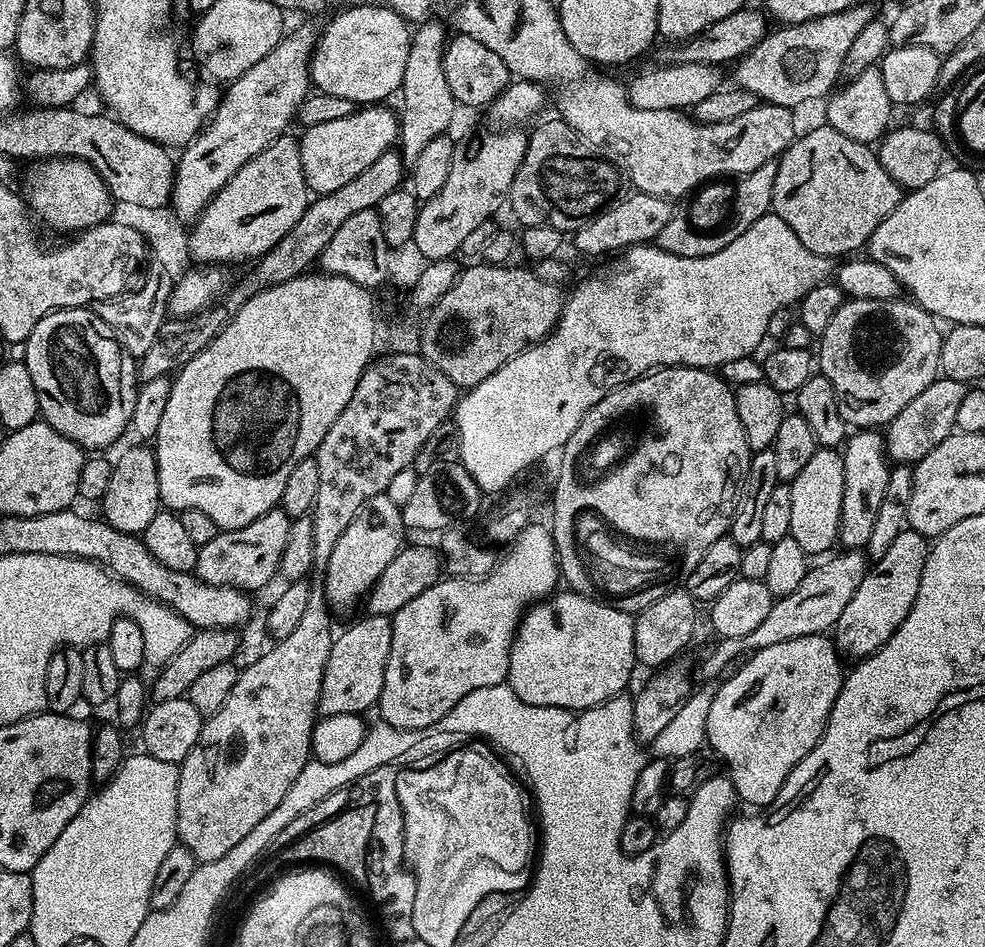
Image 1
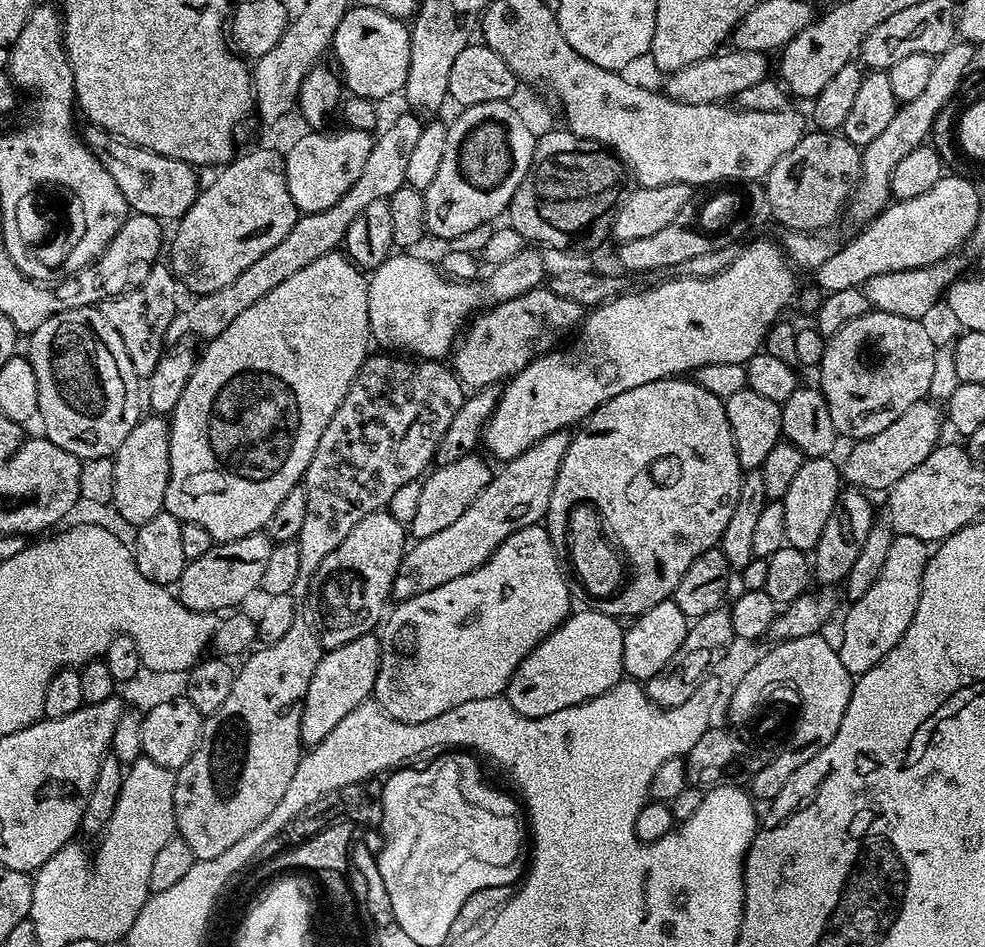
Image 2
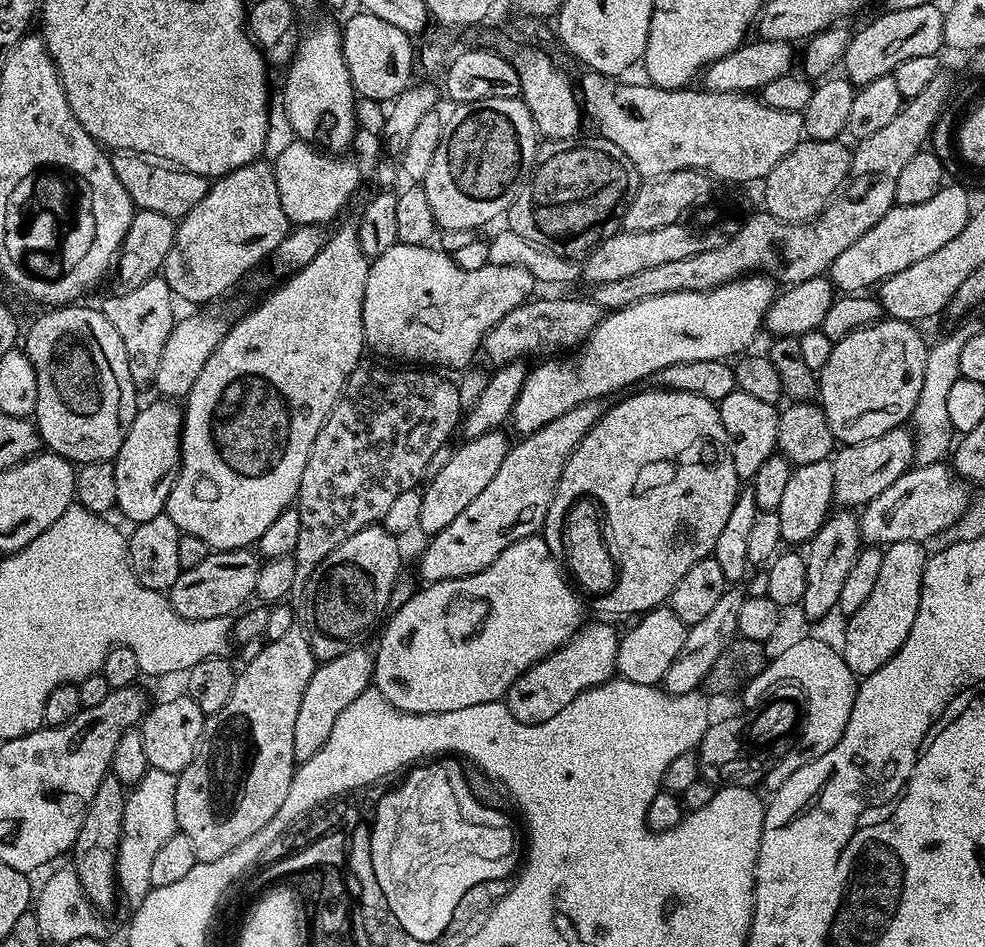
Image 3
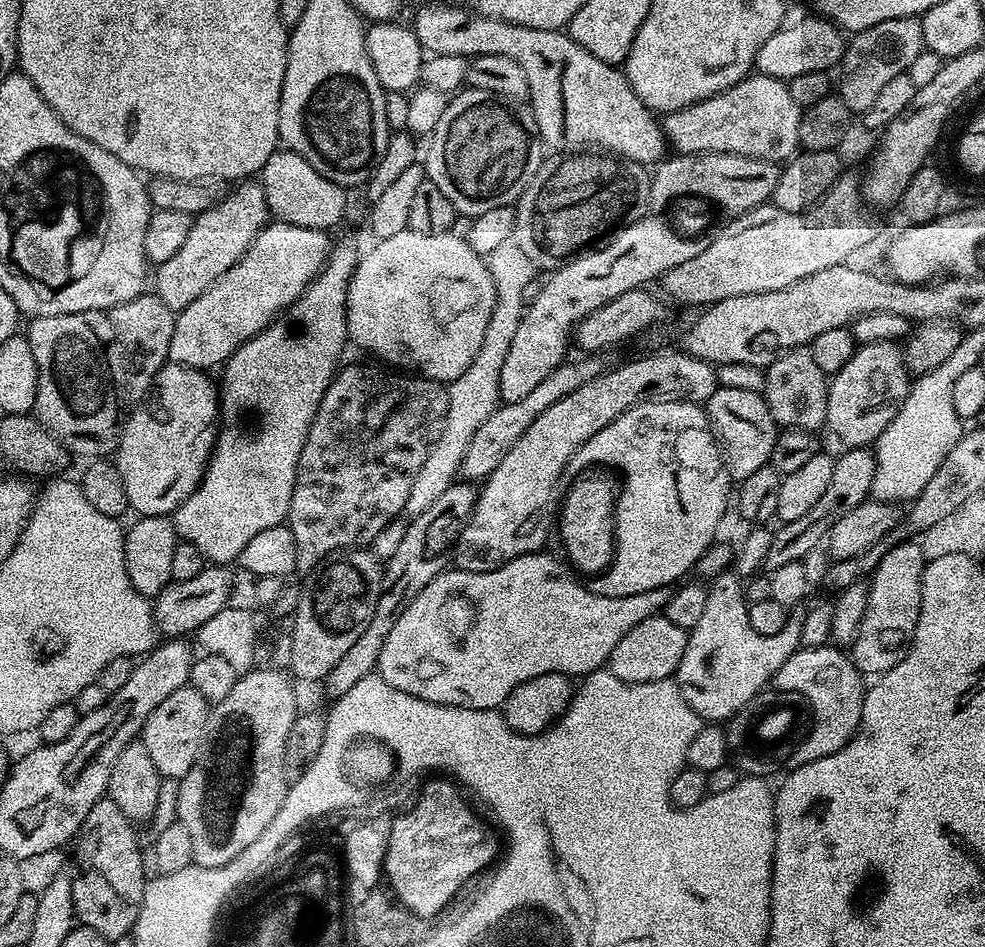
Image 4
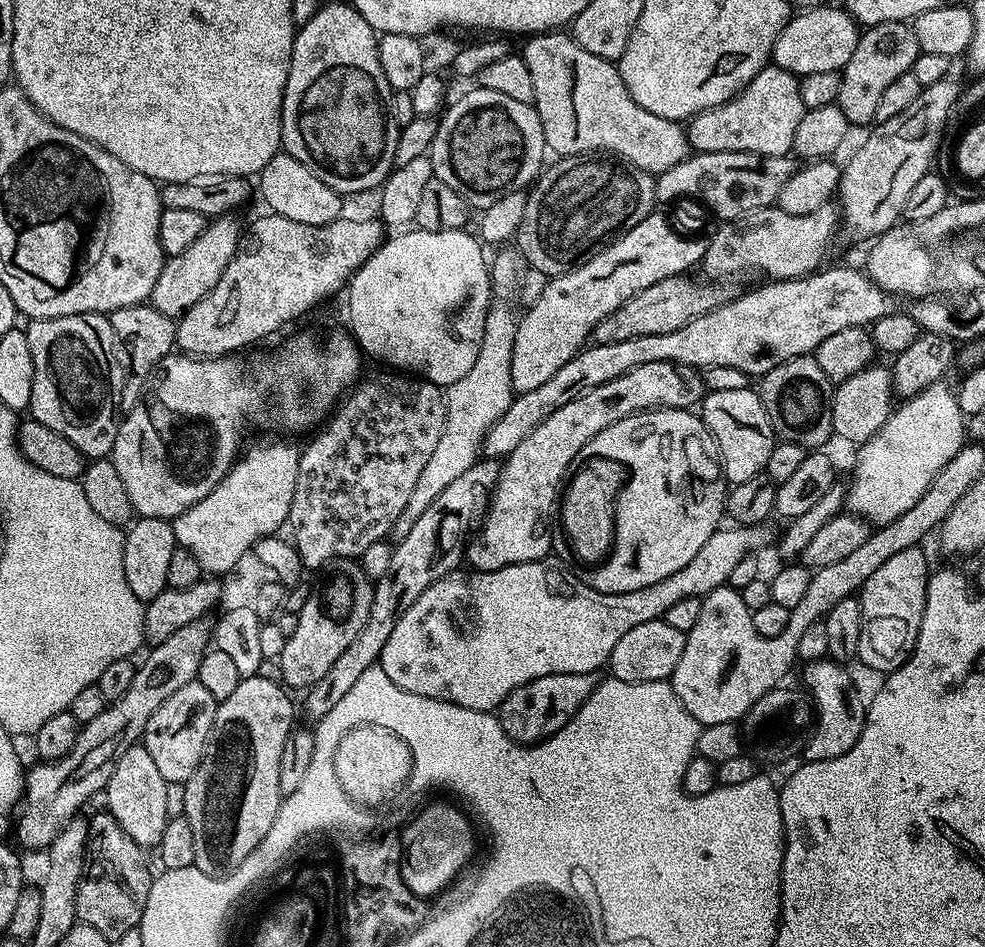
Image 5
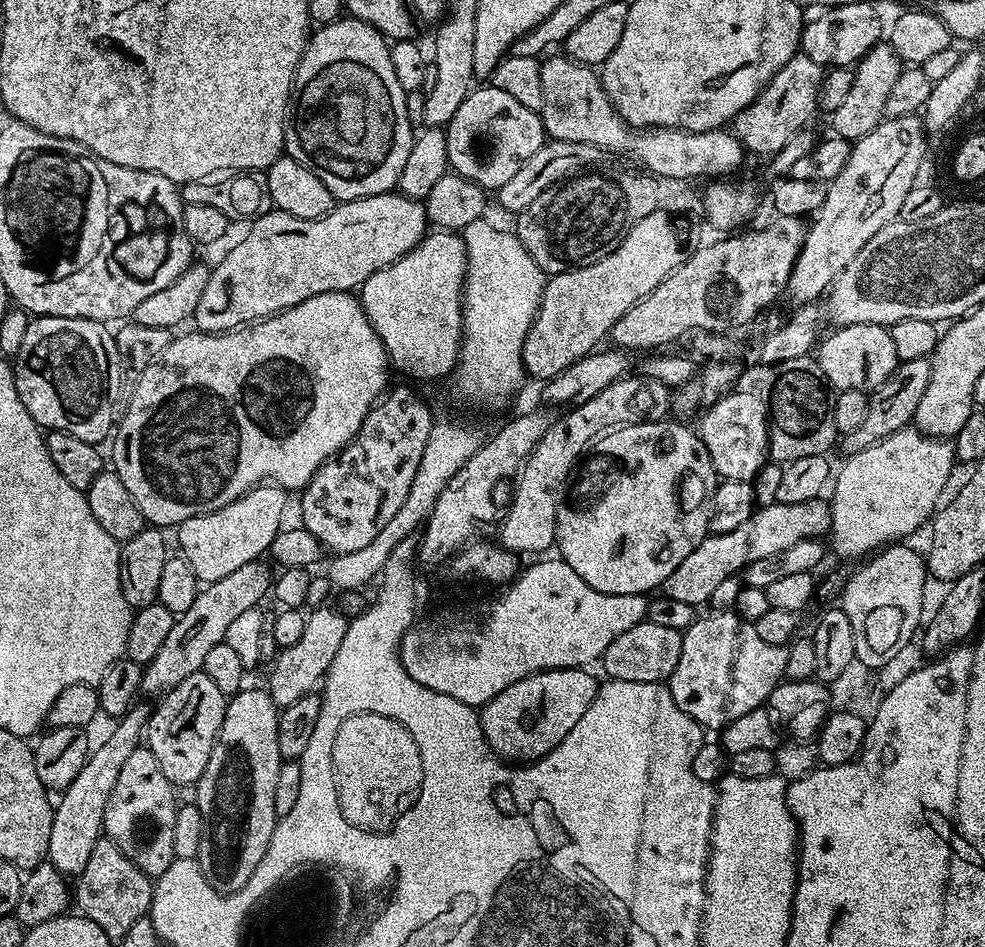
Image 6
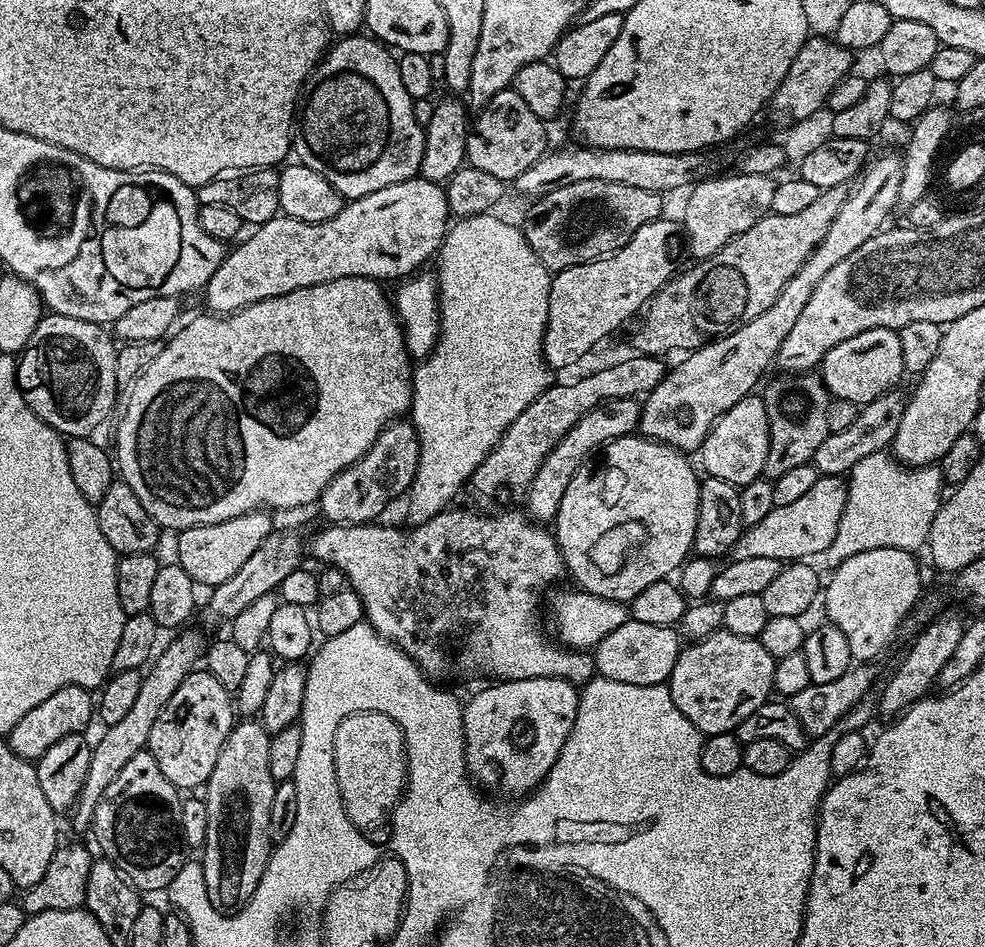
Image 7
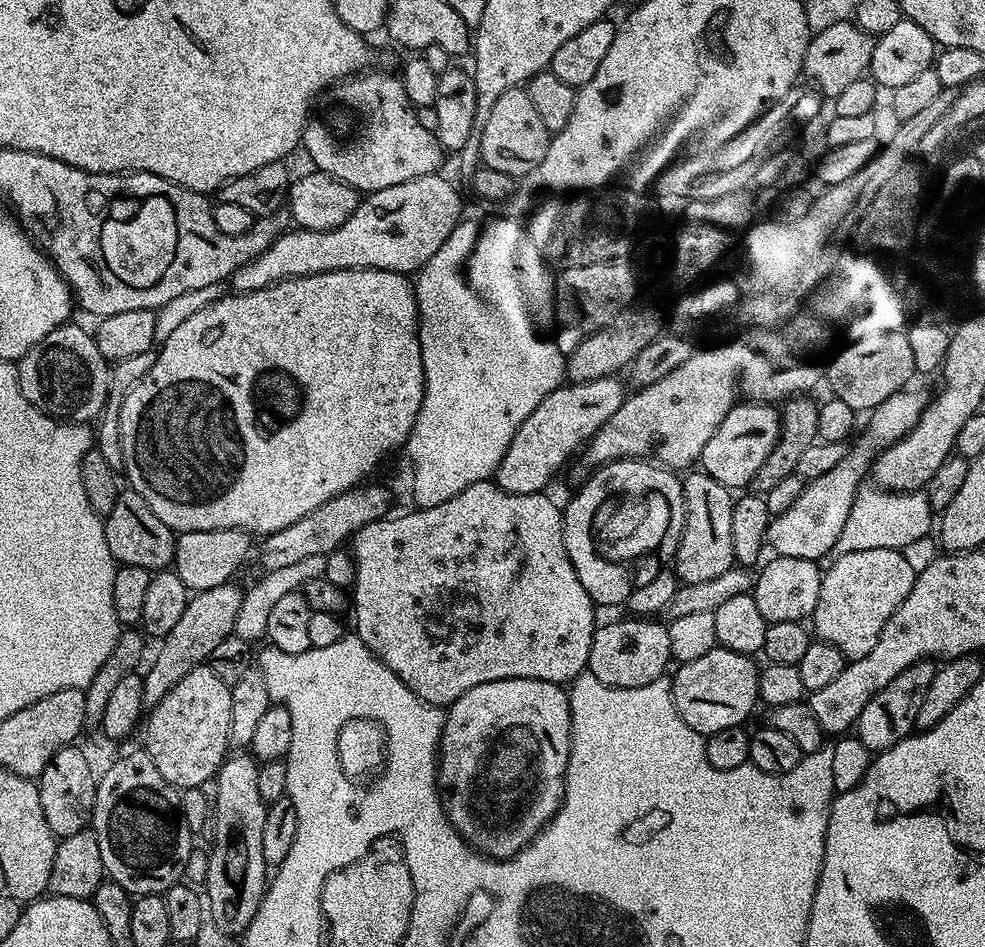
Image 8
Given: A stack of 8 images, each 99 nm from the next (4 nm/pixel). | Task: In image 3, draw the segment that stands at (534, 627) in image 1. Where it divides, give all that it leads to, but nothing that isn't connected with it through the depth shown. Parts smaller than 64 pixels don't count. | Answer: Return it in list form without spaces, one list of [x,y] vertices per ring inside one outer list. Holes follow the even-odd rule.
[[[610,625],[596,626],[586,631],[584,636],[577,635],[574,642],[569,643],[567,647],[552,652],[545,660],[539,660],[510,686],[506,697],[510,714],[514,714],[514,718],[518,718],[518,722],[523,724],[541,724],[554,718],[558,710],[574,702],[576,695],[601,683],[613,673],[617,643],[618,632]]]

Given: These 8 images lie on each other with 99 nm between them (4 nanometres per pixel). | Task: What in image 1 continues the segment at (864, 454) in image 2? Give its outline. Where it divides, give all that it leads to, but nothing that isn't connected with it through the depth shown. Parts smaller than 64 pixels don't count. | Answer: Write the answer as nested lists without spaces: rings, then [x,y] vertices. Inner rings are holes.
[[[938,378],[914,402],[906,405],[906,410],[902,410],[886,426],[886,435],[884,436],[884,447],[888,454],[888,459],[893,465],[906,464],[916,465],[938,442],[942,442],[948,436],[952,435],[956,428],[956,419],[958,418],[958,406],[962,403],[962,398],[969,390],[969,385],[950,380],[947,378]]]

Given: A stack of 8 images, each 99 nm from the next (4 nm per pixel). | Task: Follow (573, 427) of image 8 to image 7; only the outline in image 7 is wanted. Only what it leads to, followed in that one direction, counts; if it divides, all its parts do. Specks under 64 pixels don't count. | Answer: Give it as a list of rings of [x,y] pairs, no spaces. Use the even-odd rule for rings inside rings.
[[[631,354],[614,364],[570,384],[553,383],[548,386],[514,422],[504,431],[502,438],[472,475],[470,486],[484,496],[492,496],[498,488],[527,489],[541,462],[574,425],[590,410],[607,400],[638,398],[652,392],[668,371],[663,359],[655,355]]]

